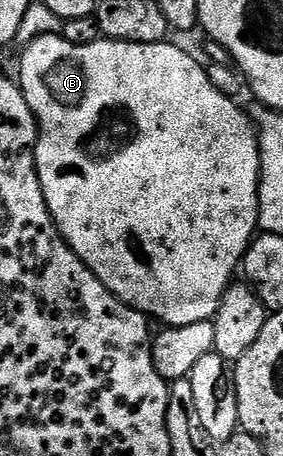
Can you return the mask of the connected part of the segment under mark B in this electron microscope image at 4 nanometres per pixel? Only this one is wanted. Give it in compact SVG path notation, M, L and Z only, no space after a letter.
M61 34L41 35L27 44L22 53L20 86L38 122L38 144L34 150L36 169L44 201L67 245L117 299L135 307L151 320L159 319L159 324L168 327L213 320L224 293L235 282L237 275L234 274L239 274L246 250L254 242L260 227L258 193L262 178L262 153L251 116L247 112L245 115L234 104L237 102L211 81L205 66L201 67L188 52L173 47L170 41L121 43L100 37L92 45L72 45L72 41L62 38Z

